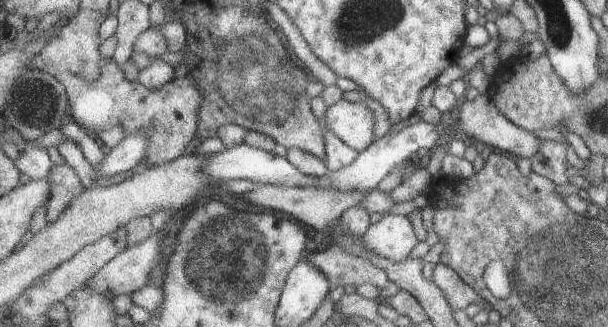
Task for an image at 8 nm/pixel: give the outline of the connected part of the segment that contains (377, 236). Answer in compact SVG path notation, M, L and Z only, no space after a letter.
M385 214L364 234L364 245L367 246L367 250L396 263L408 261L409 254L419 241L415 227L407 214Z

